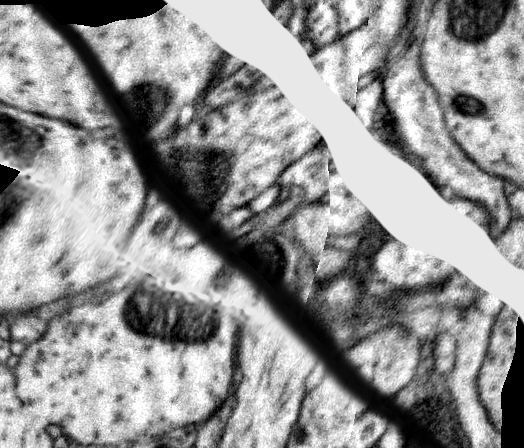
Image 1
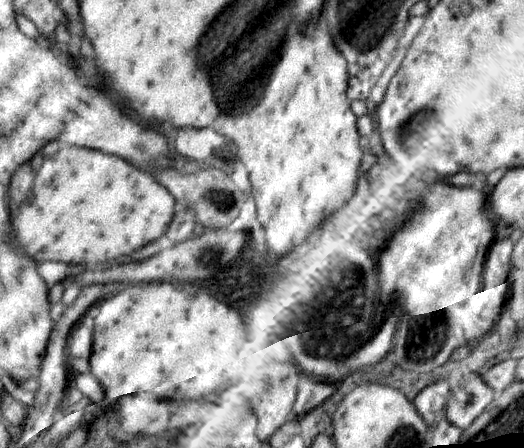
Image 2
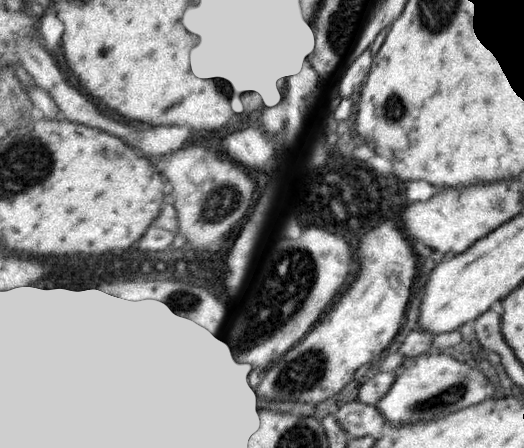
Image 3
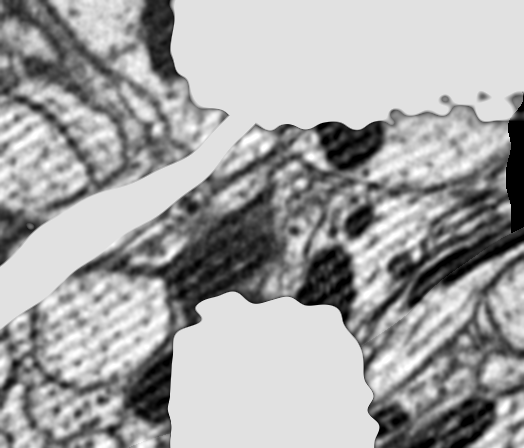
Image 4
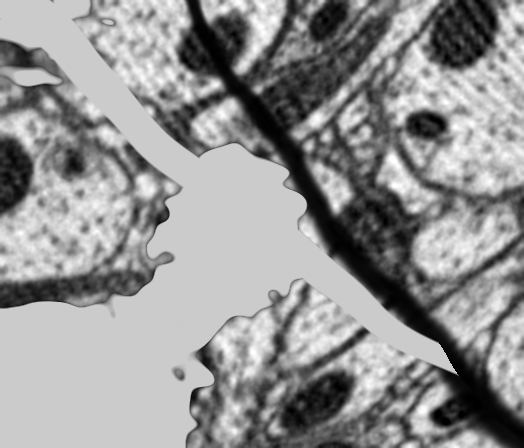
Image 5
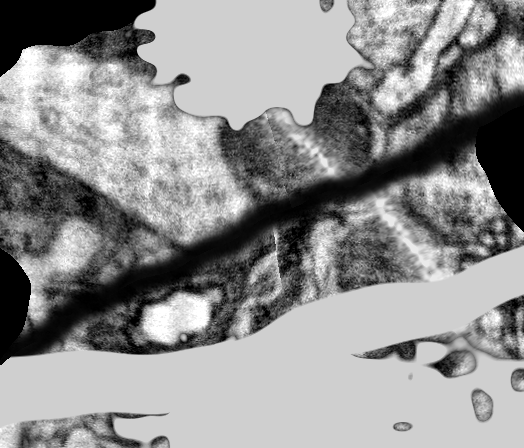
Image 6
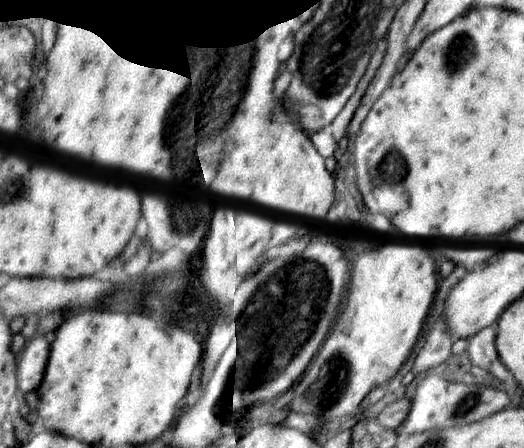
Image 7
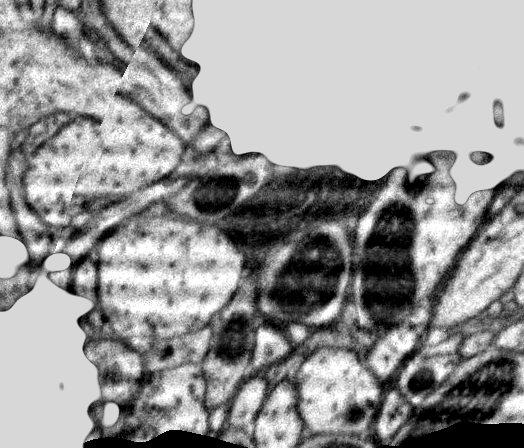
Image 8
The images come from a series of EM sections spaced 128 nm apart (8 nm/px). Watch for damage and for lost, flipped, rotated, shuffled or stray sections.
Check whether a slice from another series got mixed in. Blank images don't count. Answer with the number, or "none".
6

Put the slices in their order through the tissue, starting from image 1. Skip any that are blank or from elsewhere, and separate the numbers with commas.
1, 5, 3, 7, 2, 8, 4

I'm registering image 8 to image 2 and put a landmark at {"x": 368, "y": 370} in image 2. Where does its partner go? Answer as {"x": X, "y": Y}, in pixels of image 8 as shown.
{"x": 323, "y": 341}

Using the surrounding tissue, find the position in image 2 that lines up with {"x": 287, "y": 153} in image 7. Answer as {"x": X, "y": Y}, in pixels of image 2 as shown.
{"x": 322, "y": 121}

